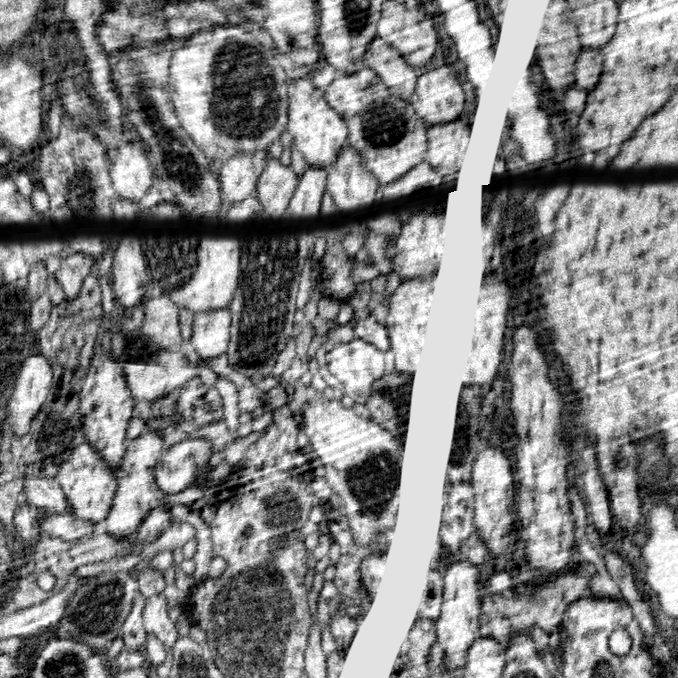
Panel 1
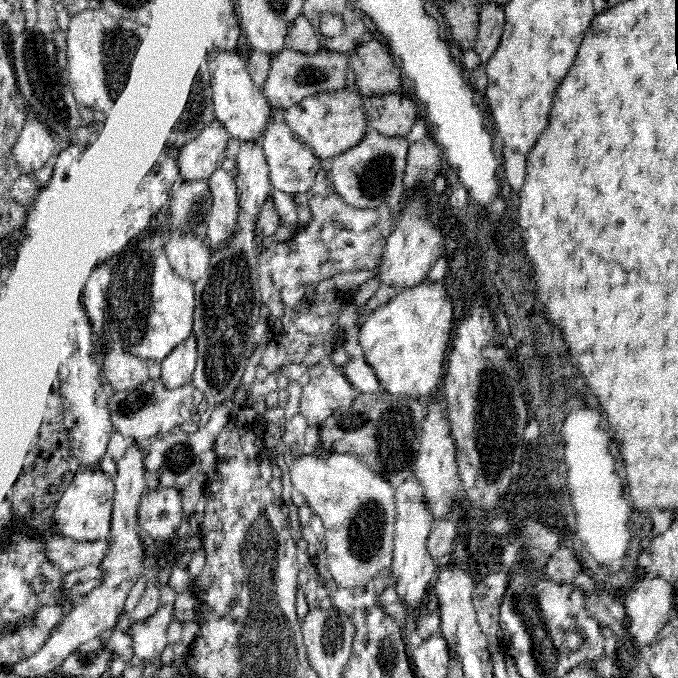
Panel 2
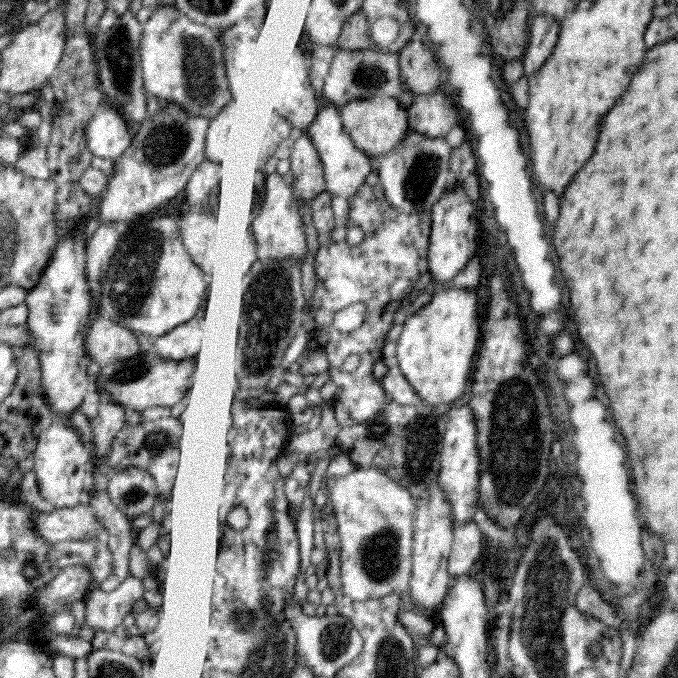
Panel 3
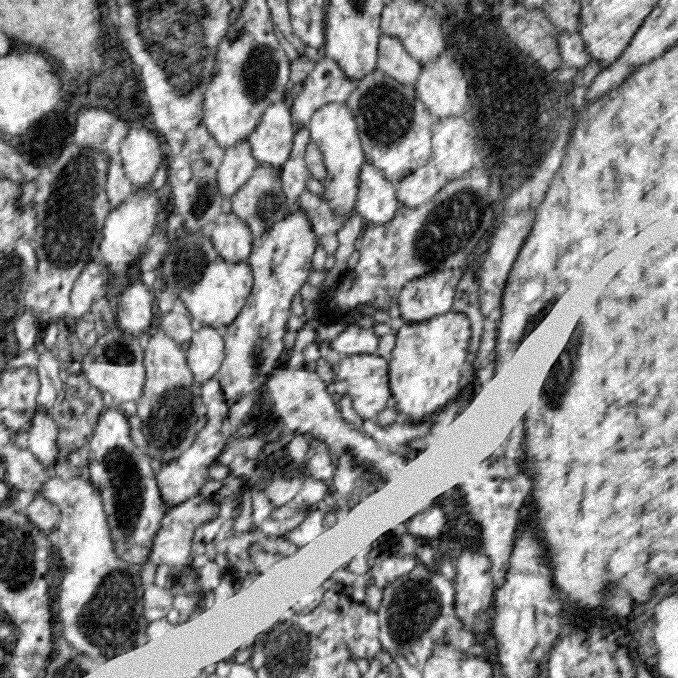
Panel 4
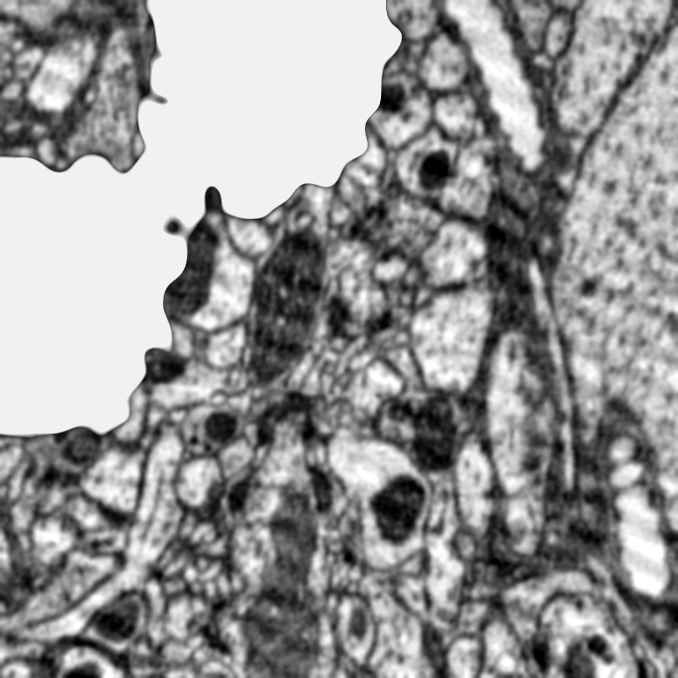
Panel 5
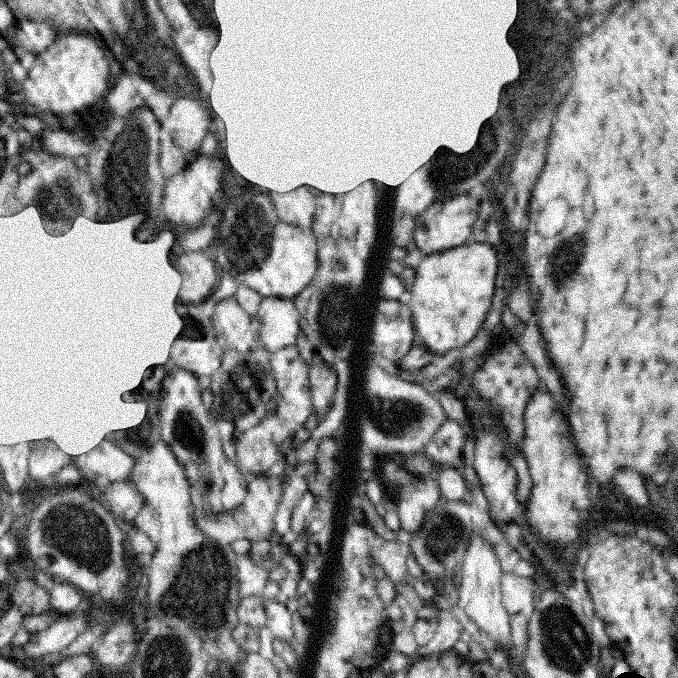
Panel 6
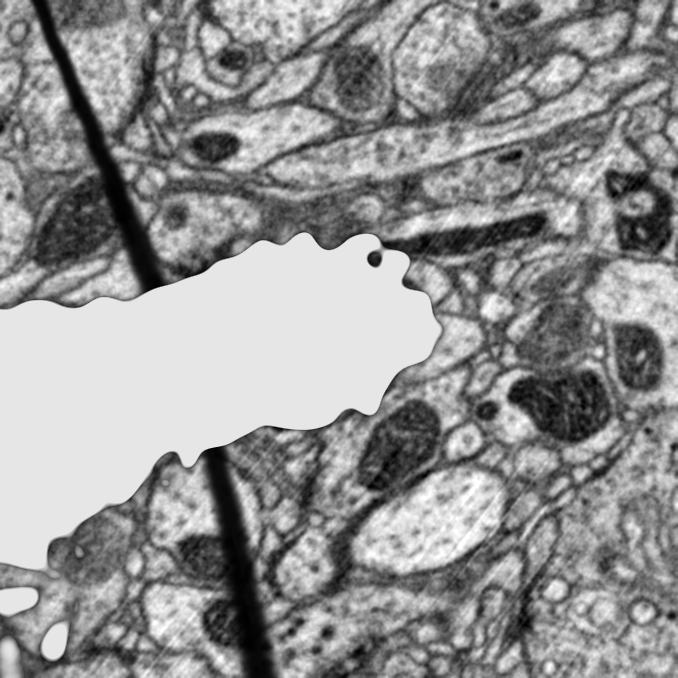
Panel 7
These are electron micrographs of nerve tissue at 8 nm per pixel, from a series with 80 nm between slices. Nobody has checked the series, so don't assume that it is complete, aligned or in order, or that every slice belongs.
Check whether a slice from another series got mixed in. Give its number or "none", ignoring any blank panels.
7

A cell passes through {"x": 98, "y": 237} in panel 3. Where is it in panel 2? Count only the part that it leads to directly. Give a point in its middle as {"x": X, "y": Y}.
{"x": 95, "y": 303}

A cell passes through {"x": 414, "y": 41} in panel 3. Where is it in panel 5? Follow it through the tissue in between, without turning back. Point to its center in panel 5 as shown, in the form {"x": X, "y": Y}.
{"x": 444, "y": 67}

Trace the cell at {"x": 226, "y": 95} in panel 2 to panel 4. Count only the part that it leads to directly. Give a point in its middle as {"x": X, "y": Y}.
{"x": 334, "y": 128}

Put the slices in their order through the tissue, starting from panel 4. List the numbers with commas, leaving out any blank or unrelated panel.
4, 6, 1, 5, 2, 3

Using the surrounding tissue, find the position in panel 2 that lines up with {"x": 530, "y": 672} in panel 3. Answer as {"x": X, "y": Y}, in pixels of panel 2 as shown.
{"x": 517, "y": 638}

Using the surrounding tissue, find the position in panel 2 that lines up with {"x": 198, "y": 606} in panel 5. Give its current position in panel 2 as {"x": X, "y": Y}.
{"x": 173, "y": 636}

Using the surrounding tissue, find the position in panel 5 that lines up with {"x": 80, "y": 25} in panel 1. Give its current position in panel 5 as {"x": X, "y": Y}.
{"x": 127, "y": 16}

